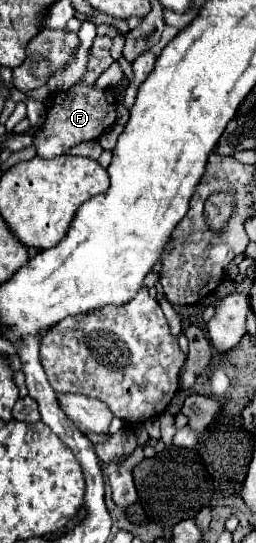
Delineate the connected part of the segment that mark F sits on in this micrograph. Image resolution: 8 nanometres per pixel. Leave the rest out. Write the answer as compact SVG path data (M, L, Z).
M97 35L95 41L93 41L93 47L89 51L87 71L81 77L81 81L67 91L51 93L45 123L33 139L33 145L35 145L39 157L63 155L67 149L71 149L71 147L75 147L83 141L97 139L101 133L105 133L115 123L115 119L117 119L117 115L115 115L115 107L117 107L115 95L107 93L103 89L95 89L95 81L99 79L99 75L113 63L113 59L109 55L109 47L111 47L111 39L105 37L105 35Z

